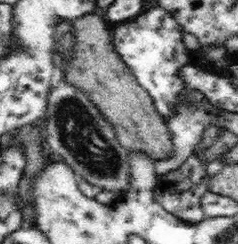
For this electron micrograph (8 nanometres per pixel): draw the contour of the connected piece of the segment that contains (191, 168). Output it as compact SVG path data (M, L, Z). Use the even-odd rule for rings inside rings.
M194 153L181 168L159 176L155 189L155 200L165 211L190 224L206 218L200 208L200 198L209 192L210 177L206 173L206 163L199 161L201 154Z

